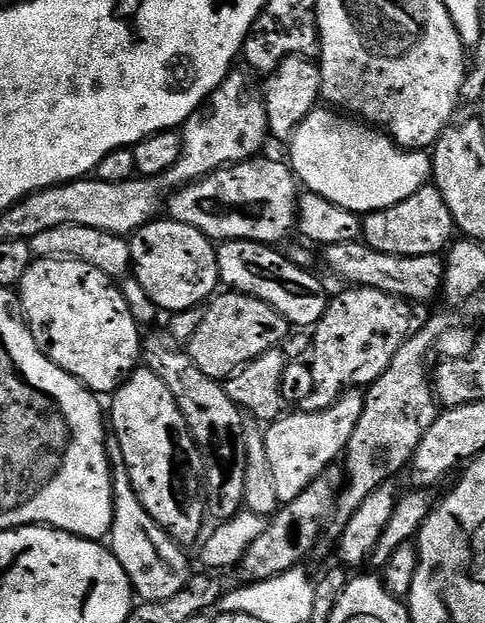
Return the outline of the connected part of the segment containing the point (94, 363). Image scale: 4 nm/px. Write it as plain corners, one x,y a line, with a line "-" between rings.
64,257
31,260
20,282
26,326
40,351
95,395
113,395
139,368
143,334
115,278
83,261

